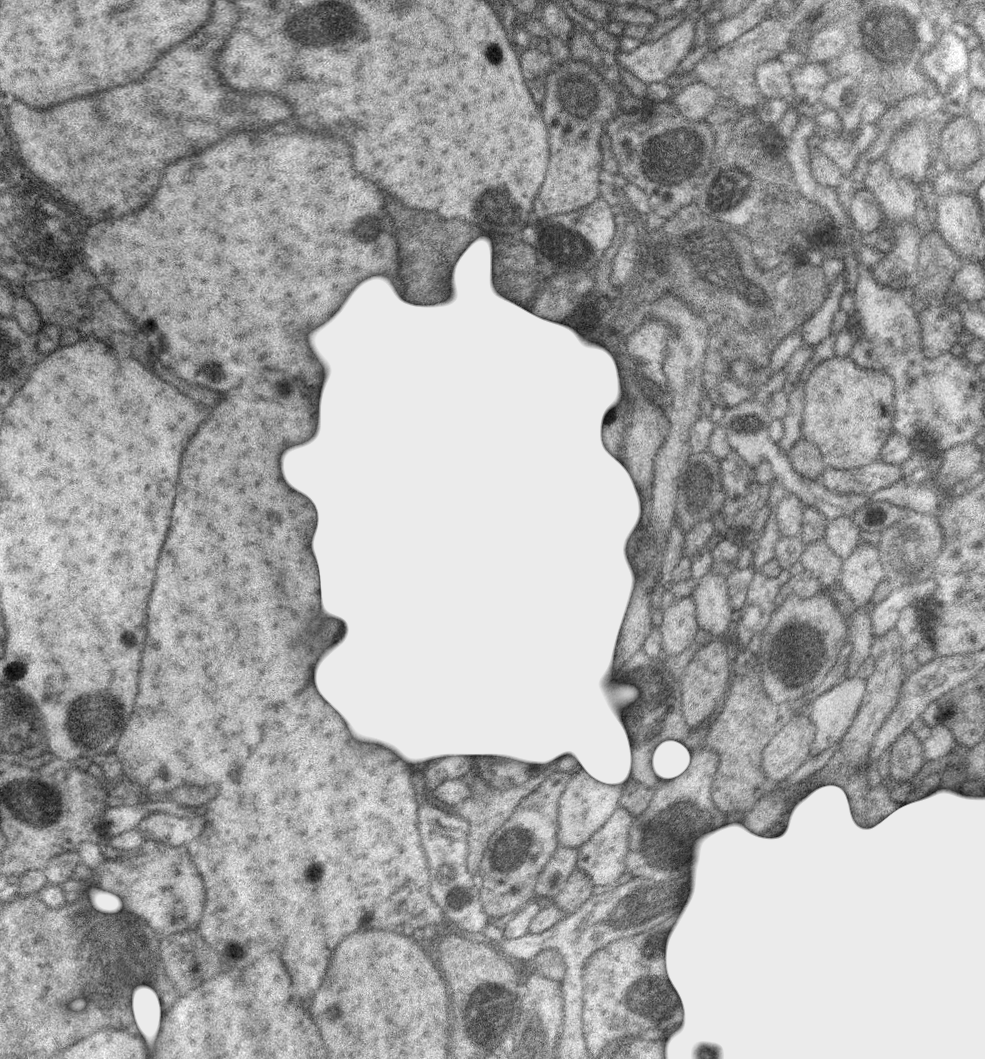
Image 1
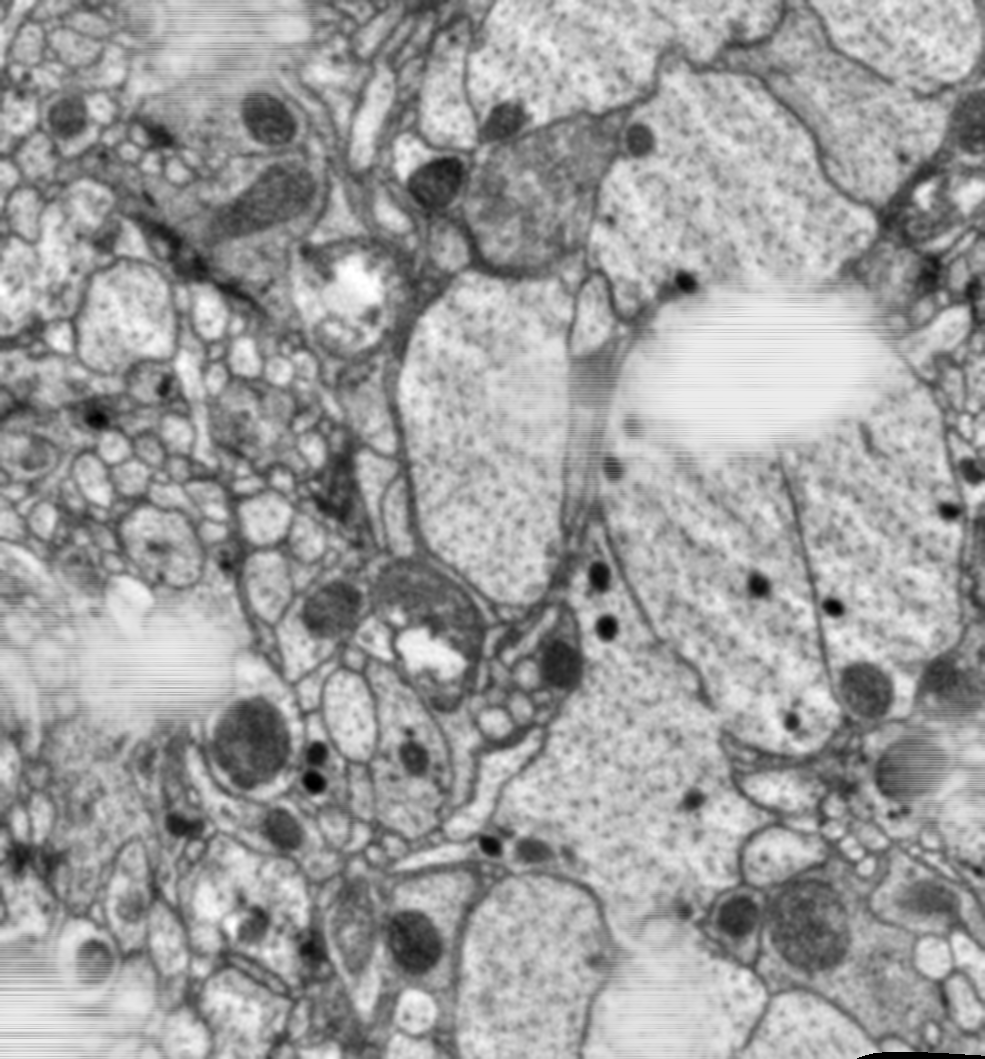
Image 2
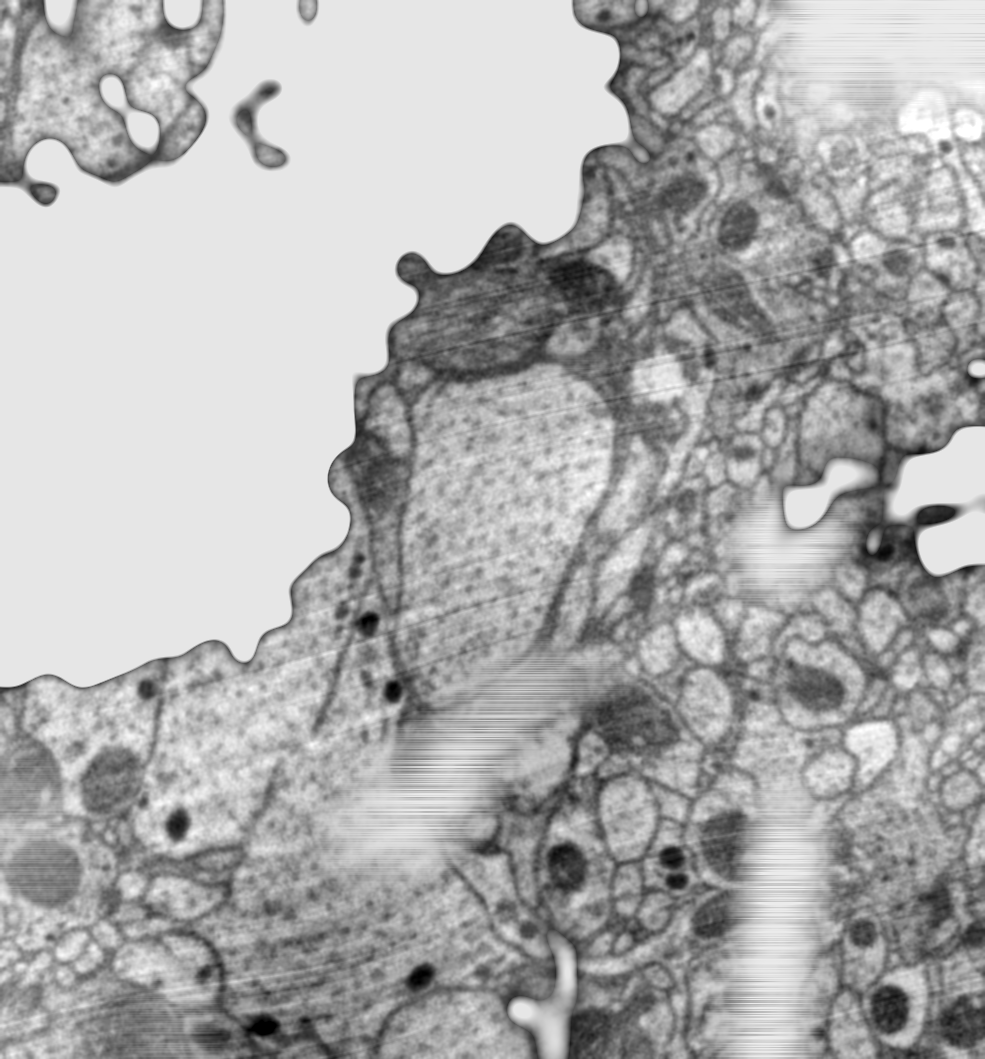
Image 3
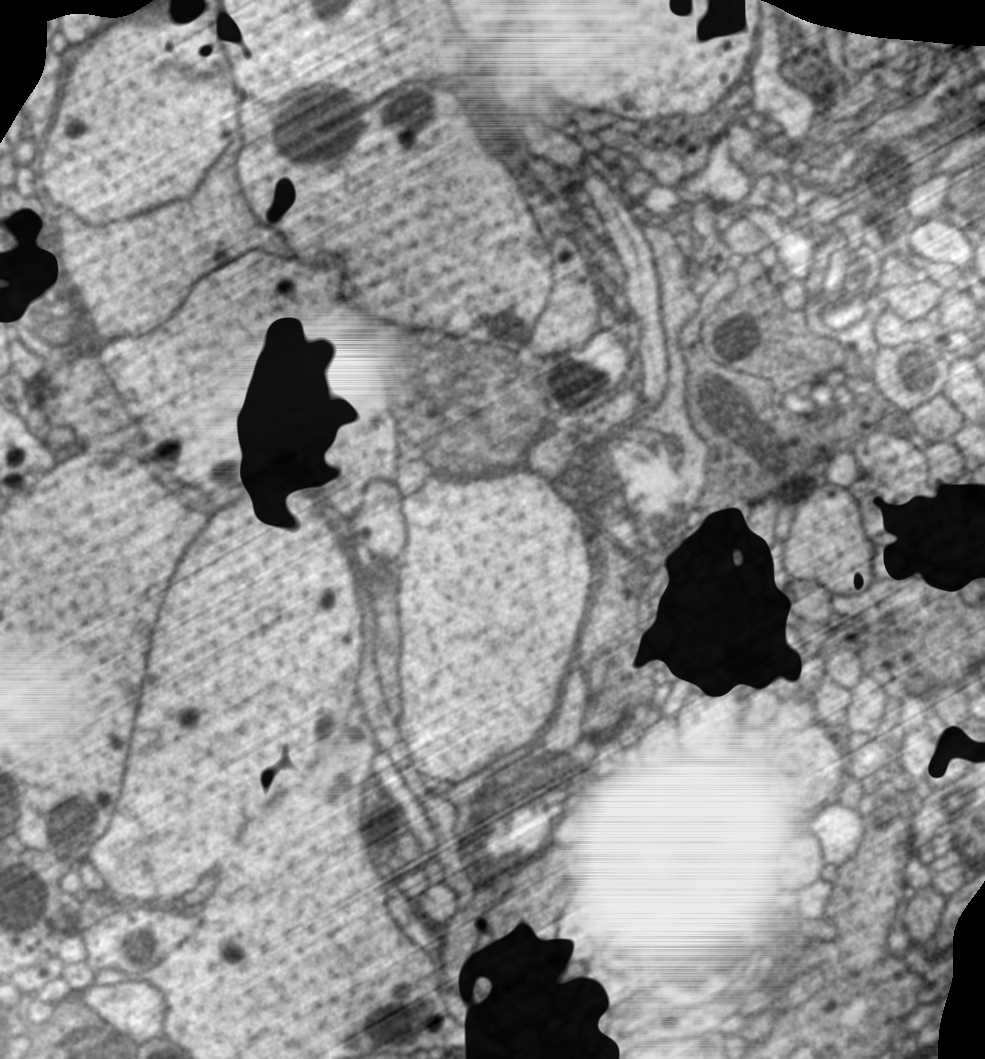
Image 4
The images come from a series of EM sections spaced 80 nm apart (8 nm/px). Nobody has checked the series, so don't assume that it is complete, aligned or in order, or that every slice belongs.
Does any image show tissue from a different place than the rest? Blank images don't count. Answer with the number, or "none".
none

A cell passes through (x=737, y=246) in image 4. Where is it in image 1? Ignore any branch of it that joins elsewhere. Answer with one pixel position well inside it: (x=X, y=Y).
(x=695, y=102)

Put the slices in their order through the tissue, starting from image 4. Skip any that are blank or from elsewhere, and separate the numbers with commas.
4, 2, 3, 1

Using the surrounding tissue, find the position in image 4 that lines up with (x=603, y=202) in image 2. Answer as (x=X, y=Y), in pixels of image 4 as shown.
(x=385, y=402)

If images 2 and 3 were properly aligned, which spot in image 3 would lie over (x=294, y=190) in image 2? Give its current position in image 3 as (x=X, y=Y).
(x=718, y=293)

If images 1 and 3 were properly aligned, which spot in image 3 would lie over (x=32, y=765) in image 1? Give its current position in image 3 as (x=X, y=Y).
(x=46, y=829)

